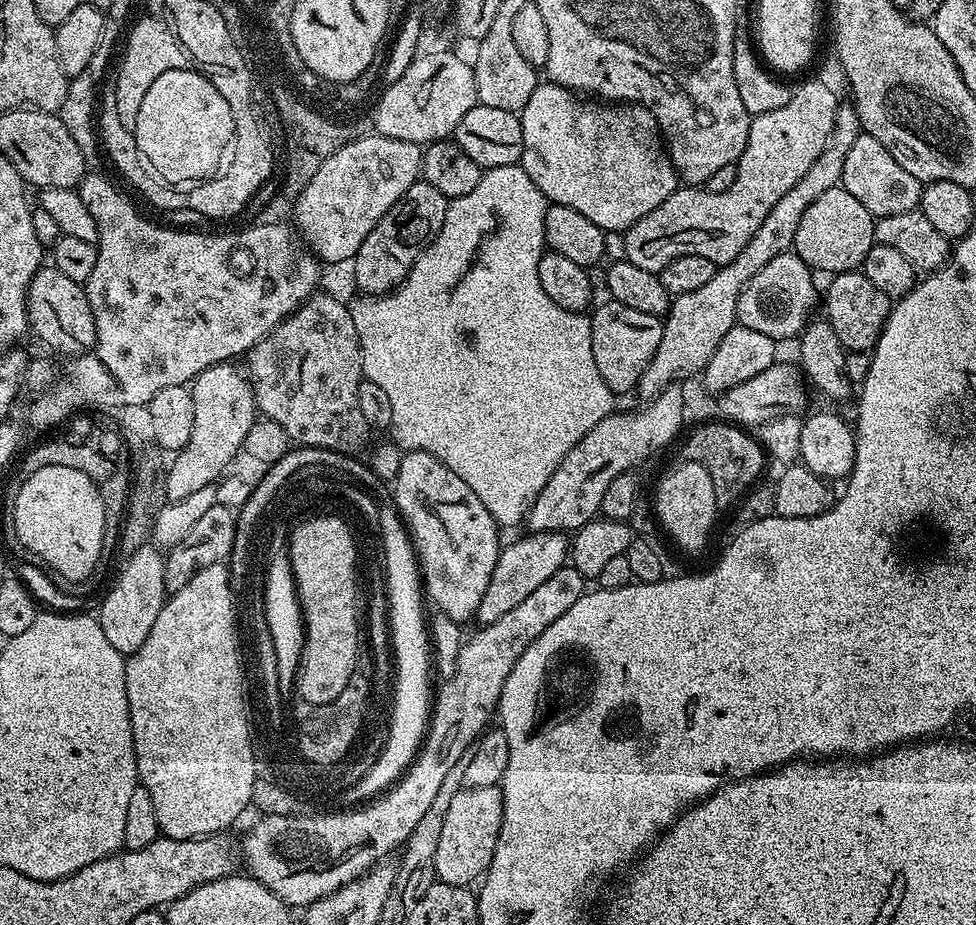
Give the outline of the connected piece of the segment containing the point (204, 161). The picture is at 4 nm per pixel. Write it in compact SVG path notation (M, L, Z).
M170 70L169 72L164 71L158 78L154 78L154 86L150 86L150 90L146 90L146 98L142 98L142 110L138 110L138 122L134 129L134 135L136 145L138 148L144 148L144 152L148 152L148 160L152 160L152 171L163 183L169 186L188 186L193 182L203 182L209 179L217 171L216 156L220 156L220 148L224 148L224 140L236 135L236 127L234 118L230 114L230 102L226 102L226 98L222 98L222 94L205 76L190 70Z

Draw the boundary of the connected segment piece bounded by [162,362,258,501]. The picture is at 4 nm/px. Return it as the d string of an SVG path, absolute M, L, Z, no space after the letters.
M231 363L213 364L211 368L197 374L191 381L194 398L194 426L190 430L190 442L171 457L172 465L167 465L162 492L169 501L188 499L195 491L215 485L229 471L228 463L241 451L246 434L258 419L255 401L252 399L251 387L243 375L232 369Z

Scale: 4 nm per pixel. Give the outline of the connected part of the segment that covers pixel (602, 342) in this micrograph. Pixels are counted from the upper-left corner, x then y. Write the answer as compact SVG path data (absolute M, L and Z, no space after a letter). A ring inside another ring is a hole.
M609 299L607 303L597 303L596 313L591 313L590 316L594 366L598 366L598 374L602 374L602 382L606 382L609 390L620 394L639 385L644 371L658 350L658 342L662 342L664 321L659 316L642 314L642 310L622 306L617 300Z

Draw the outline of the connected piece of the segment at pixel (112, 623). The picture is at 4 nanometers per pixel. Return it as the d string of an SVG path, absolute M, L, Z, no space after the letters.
M149 542L131 552L125 560L128 561L121 566L112 589L100 604L98 619L102 634L106 634L106 642L122 654L131 654L146 640L154 618L158 618L164 605L164 556L155 543Z

